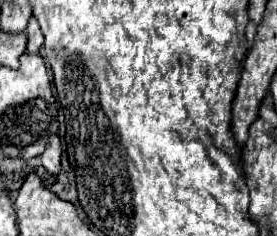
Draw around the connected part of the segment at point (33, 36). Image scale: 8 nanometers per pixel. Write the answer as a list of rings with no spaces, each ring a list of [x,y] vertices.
[[[34,18],[30,20],[26,34],[28,34],[28,52],[38,54],[42,44],[44,44],[44,36],[42,36],[42,30],[40,30],[40,26],[38,26],[38,22]]]

